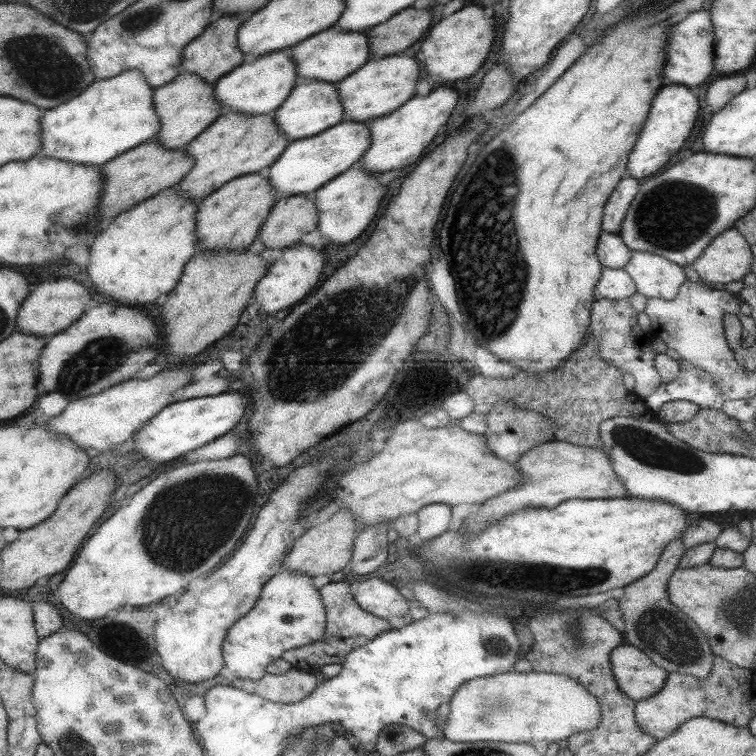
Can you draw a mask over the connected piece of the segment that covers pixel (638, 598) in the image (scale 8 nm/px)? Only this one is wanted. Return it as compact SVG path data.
M682 536L673 539L648 574L624 587L624 594L618 600L625 620L622 633L627 644L643 650L644 654L668 672L676 671L702 678L712 670L716 654L710 648L703 630L669 601L668 581L679 567L686 550Z

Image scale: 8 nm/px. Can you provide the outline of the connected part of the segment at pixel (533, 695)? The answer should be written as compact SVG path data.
M510 672L478 677L460 685L449 702L450 714L444 736L454 742L507 742L520 744L521 742L556 742L562 744L567 738L580 732L592 732L600 726L602 711L598 700L588 692L577 680L565 674L536 672Z

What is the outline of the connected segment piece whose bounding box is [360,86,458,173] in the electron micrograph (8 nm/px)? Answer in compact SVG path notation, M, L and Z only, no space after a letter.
M442 86L425 97L416 95L391 113L368 121L372 144L360 160L365 169L375 173L399 166L408 168L408 164L416 162L416 158L422 156L428 144L434 142L434 137L440 132L440 128L448 124L456 104L458 104L458 92L454 88Z

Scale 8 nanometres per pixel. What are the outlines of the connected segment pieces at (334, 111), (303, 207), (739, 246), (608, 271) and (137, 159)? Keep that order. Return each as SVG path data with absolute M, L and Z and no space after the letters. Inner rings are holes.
M316 79L300 80L274 114L279 129L289 138L289 142L320 134L346 120L338 84Z
M295 194L279 197L260 229L266 248L286 248L300 243L300 238L316 230L319 214L312 197Z
M734 226L719 234L693 262L699 276L707 282L736 282L750 273L754 258L751 244Z
M603 268L601 279L594 289L596 301L628 299L636 292L636 283L630 273L622 268Z
M154 138L148 143L144 143L131 148L128 152L113 158L102 166L105 176L105 187L101 192L101 199L98 209L101 210L102 226L95 232L102 232L108 222L116 218L121 212L130 210L147 198L157 195L160 191L178 185L179 182L192 170L193 158L185 149L169 149L162 146L162 143Z

